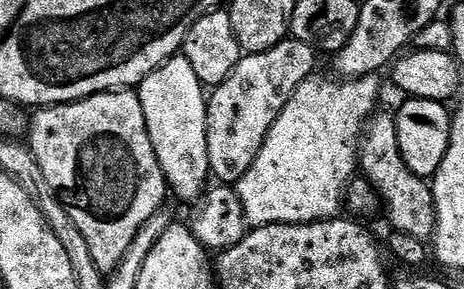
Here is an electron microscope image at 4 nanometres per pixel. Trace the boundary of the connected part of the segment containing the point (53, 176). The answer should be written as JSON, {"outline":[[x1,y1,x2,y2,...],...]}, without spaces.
{"outline":[[116,89,103,91,99,95,90,95,87,99,78,99,75,103,56,103,54,107,40,107,30,116,30,135,29,146,33,157,37,157,37,165,41,165,41,173,45,173,45,181,49,185,49,189,55,192,59,204,67,210,69,217,73,217,73,225,77,225,77,229,85,237,85,242,89,245,90,252,93,253,93,262,97,265,97,269,104,273,115,271,117,265,125,257,129,245,133,245,133,237,137,237,137,233,145,225,145,221,149,221,149,217,153,217,164,206,163,198,168,198,169,195,167,178,161,173,157,153,153,153,153,145,149,141,145,113,139,104,138,94,131,89]]}

